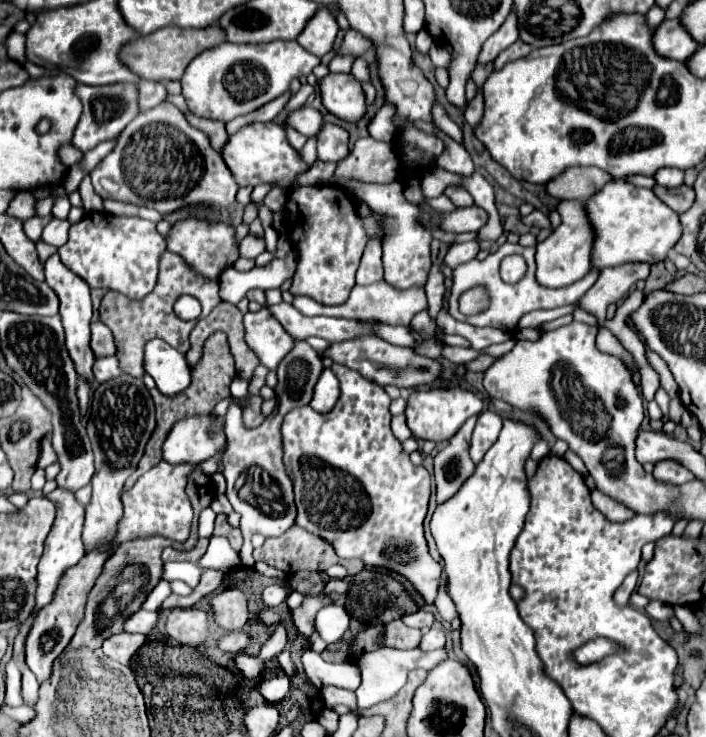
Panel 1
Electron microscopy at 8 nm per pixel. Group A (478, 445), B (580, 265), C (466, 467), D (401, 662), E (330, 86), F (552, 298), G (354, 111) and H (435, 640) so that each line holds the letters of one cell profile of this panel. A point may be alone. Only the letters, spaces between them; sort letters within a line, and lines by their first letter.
A
B
C
D
E G
F
H

